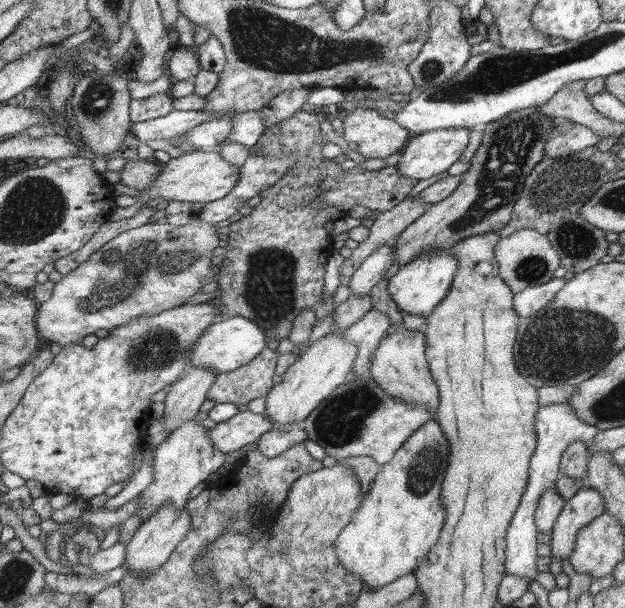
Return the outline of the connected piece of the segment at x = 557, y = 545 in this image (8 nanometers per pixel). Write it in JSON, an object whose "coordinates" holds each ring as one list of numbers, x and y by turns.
{"coordinates":[[582,486,563,506,562,512,553,526,551,558,562,561,568,558,576,548,577,536,581,528,589,525,605,512,605,501,598,491]]}

